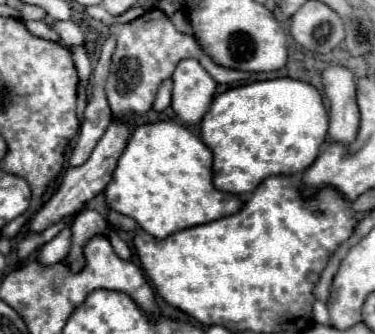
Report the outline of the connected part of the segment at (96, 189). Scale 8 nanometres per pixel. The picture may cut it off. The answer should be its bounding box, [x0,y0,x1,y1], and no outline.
[29,121,129,233]

